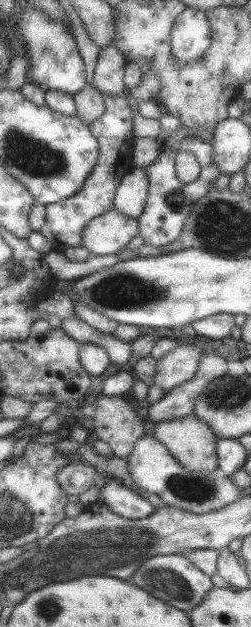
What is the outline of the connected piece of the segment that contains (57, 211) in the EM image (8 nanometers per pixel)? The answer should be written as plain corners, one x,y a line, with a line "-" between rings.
149,71
149,73
142,73
139,83
129,91
125,89
125,93
121,97
107,96
101,93
104,110
95,121
88,124
90,133
98,144
97,160
77,193
59,202
45,205
43,225
38,232
47,240
48,250
62,252
67,247
79,246
82,230
87,222
111,210
111,200
113,200
115,189
131,165
130,152
134,138
131,132
133,114
131,114
131,106
127,103
127,98
133,98
138,103
154,100
157,86
159,86
159,77
153,71

